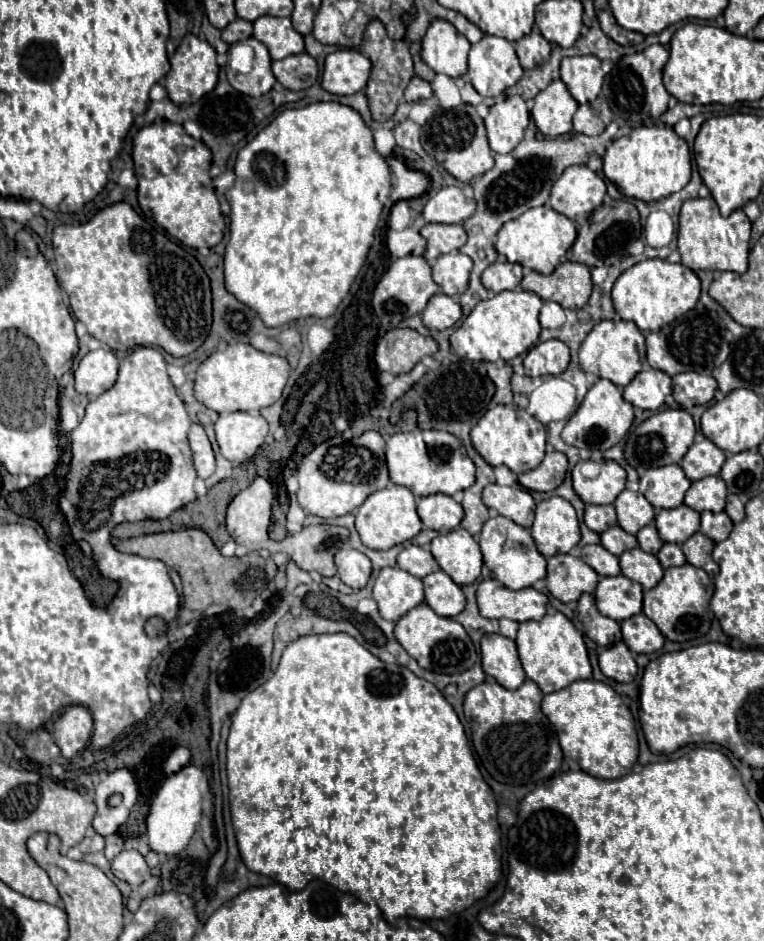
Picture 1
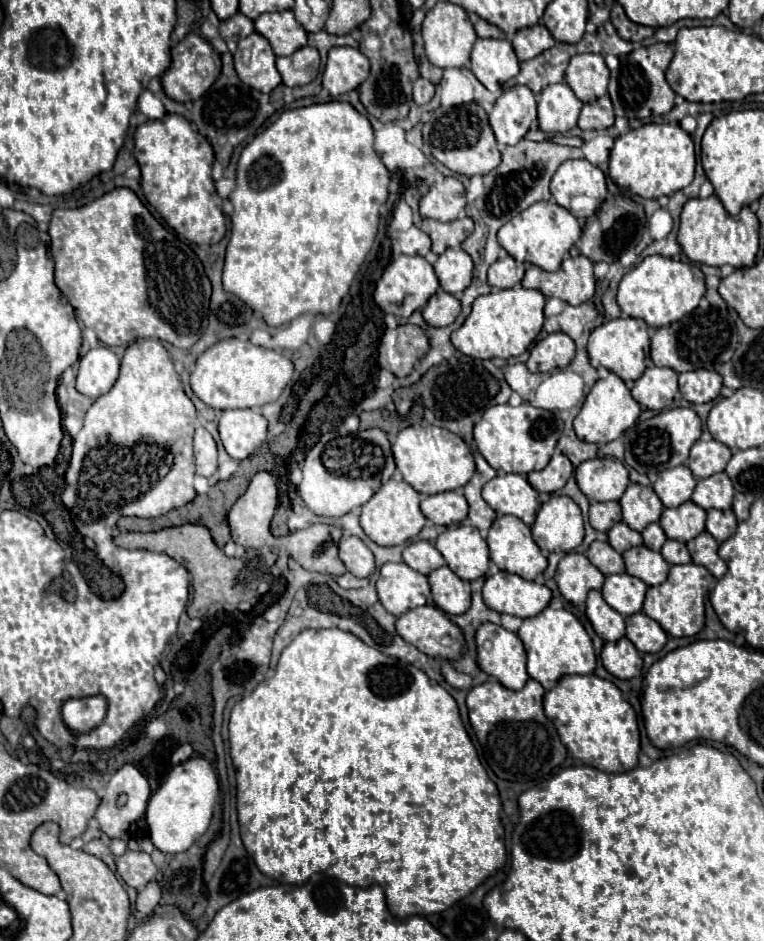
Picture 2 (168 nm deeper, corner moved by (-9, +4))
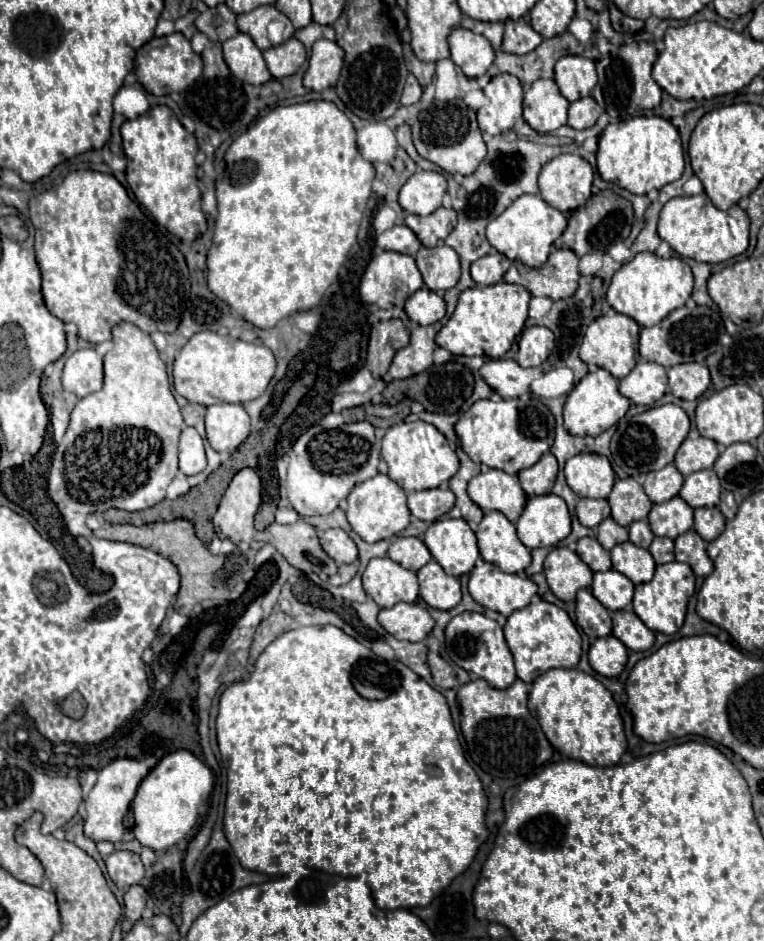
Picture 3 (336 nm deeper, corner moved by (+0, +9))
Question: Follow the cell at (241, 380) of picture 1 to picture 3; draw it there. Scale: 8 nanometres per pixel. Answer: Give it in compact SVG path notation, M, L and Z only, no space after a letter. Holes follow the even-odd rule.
M196 332L174 360L174 390L188 402L210 406L220 402L248 402L258 398L270 378L274 376L276 360L270 348L262 344L252 344L236 340L230 336L220 336L216 332Z

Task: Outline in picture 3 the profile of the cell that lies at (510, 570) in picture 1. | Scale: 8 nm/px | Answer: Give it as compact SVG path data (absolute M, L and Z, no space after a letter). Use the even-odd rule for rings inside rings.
M488 512L484 514L482 522L478 524L478 530L476 530L476 538L478 538L478 548L480 548L480 556L490 562L490 564L496 564L502 572L522 572L530 566L532 562L532 556L530 556L530 550L518 540L516 536L516 528L514 524L502 514L502 512Z

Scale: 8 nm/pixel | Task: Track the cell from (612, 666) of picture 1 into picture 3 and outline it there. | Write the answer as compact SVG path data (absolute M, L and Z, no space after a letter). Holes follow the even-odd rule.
M614 636L598 638L588 652L590 666L600 674L600 676L618 676L628 660L628 650L626 646L616 640Z

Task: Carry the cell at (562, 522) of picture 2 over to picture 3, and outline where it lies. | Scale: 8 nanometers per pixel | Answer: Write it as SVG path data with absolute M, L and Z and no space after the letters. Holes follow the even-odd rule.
M556 494L528 498L528 504L516 522L518 538L528 548L556 546L570 534L570 514Z

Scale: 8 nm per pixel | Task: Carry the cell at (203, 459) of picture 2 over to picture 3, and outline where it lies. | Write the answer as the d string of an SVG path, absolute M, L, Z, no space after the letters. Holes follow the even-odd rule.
M184 428L180 436L180 470L184 474L198 474L206 468L204 442L194 428Z

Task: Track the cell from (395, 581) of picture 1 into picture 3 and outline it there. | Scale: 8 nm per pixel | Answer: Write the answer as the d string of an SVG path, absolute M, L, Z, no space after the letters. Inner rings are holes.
M388 556L368 562L362 574L362 586L380 608L392 608L398 602L414 602L418 598L416 574Z

